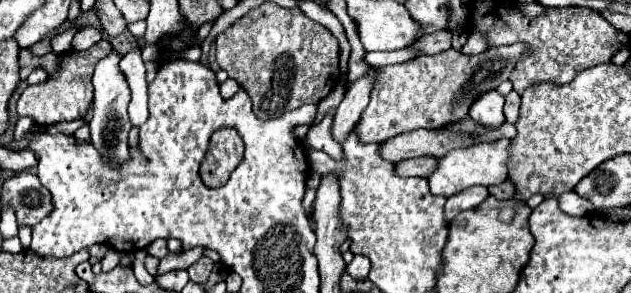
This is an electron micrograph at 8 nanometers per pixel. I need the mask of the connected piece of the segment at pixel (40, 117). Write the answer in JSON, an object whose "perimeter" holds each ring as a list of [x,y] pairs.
{"perimeter":[[[102,39],[96,45],[92,45],[86,51],[66,51],[60,55],[62,67],[56,75],[50,75],[46,83],[42,85],[30,85],[24,89],[24,93],[18,99],[18,115],[20,117],[32,117],[38,125],[54,125],[60,121],[76,121],[86,117],[88,107],[92,105],[92,73],[100,59],[112,53],[110,41]]]}

